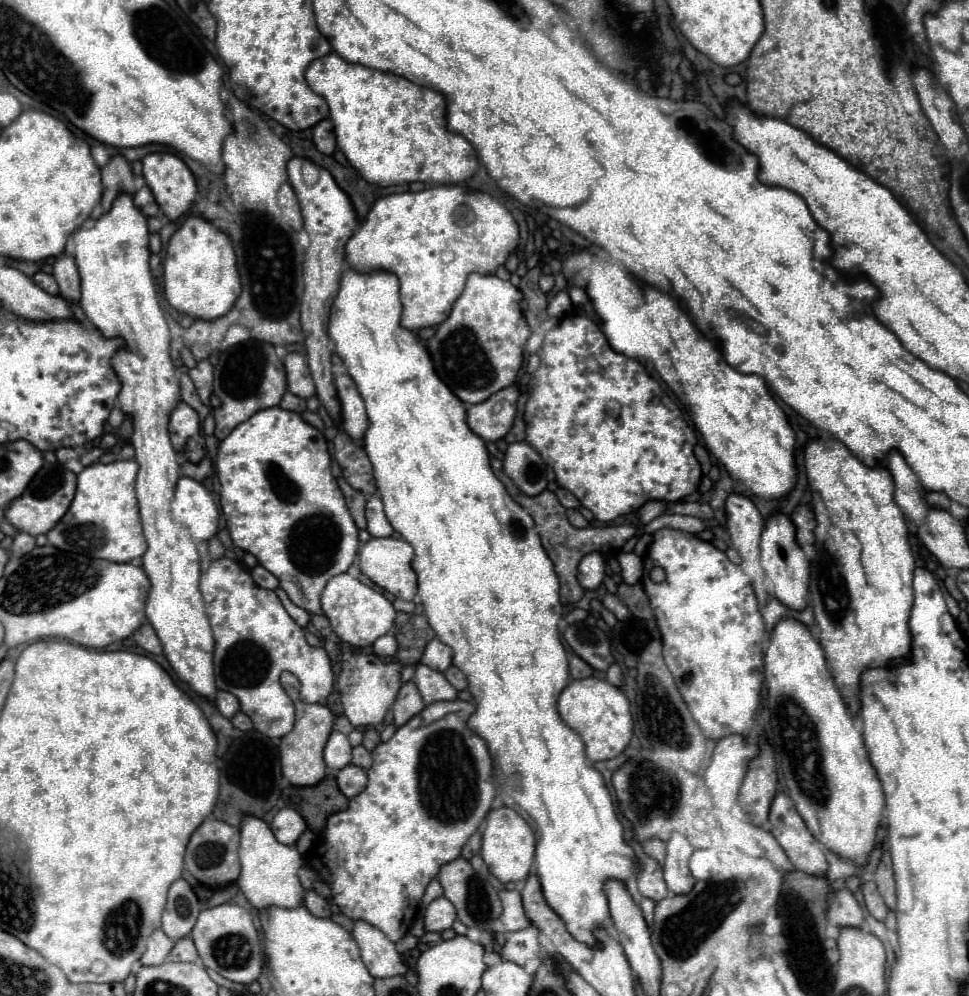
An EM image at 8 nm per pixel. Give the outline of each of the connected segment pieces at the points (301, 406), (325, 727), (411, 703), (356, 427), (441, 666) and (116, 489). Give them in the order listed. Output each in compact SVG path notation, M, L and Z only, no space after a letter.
M284 393L282 401L280 401L280 407L286 409L286 411L302 413L302 411L306 411L306 401L300 399L300 397L296 397L296 395L292 395L292 393Z
M296 701L296 725L294 731L282 737L280 741L280 763L282 763L282 773L284 777L298 787L304 785L316 785L318 781L324 779L326 775L326 765L324 765L324 745L328 741L328 735L334 725L334 715L326 705L320 703L302 703Z
M412 681L408 683L402 683L400 691L398 691L398 697L394 701L394 707L392 707L392 713L394 713L394 723L400 727L404 725L406 721L410 721L414 715L418 715L422 709L426 707L426 703L422 701L422 697L418 695L418 689Z
M338 375L334 379L334 387L338 391L338 399L342 403L342 431L352 439L362 439L368 427L364 401L348 375Z
M432 639L426 645L420 663L428 665L430 669L436 669L436 671L446 671L452 665L452 649L448 645L444 645L442 641Z
M135 460L114 461L106 465L97 462L84 467L84 471L78 473L74 501L58 525L46 535L48 543L62 551L84 553L114 563L130 563L142 557L146 553L146 539L134 491L136 473L138 463Z

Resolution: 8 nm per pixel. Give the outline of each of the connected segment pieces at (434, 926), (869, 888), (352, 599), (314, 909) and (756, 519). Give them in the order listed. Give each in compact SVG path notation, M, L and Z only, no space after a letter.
M446 897L434 899L424 915L424 927L426 931L444 931L450 929L452 923L456 921L456 909Z
M872 881L864 883L862 893L864 893L864 903L866 903L866 909L870 911L870 915L878 921L884 921L888 915L888 907L884 905L884 901L876 889L876 883L872 883Z
M348 573L336 575L326 583L322 591L322 609L324 615L330 619L334 633L352 647L372 645L378 637L386 635L394 627L394 619L396 619L396 609L380 591L360 583Z
M306 891L304 905L306 905L306 909L308 909L314 917L322 917L322 919L324 919L324 917L330 917L330 915L332 915L326 899L320 897L320 895L316 895L314 891Z
M736 493L726 499L726 517L730 541L742 559L740 565L746 573L752 573L760 563L760 535L764 521L756 505L748 497Z

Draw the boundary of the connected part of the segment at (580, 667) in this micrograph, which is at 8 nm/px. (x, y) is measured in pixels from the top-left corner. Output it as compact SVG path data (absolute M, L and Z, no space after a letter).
M572 655L570 657L570 677L572 679L584 679L590 675L592 675L592 667L586 661L578 659L578 655Z

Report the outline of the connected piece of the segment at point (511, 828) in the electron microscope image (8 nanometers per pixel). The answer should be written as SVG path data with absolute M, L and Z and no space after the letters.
M500 807L500 809L492 809L486 817L484 823L484 833L482 833L482 849L480 855L484 859L484 863L488 865L490 873L502 881L502 883L510 883L510 881L522 881L528 877L530 867L534 863L534 831L530 829L530 825L510 807Z

